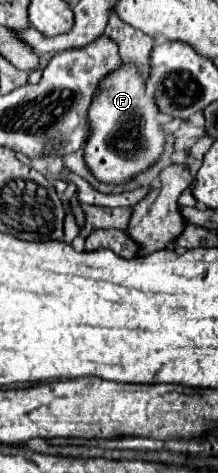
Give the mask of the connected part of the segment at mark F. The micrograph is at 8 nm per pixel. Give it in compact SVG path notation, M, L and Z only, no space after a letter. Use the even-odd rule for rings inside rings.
M122 64L100 82L88 108L90 134L82 148L84 162L98 182L122 186L160 160L166 130L158 122L158 114L156 100L146 92L146 76L136 64Z

